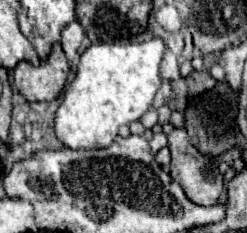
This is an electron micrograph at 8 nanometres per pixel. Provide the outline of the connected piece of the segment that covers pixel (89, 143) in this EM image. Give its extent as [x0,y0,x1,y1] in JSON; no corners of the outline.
[54,36,166,150]

